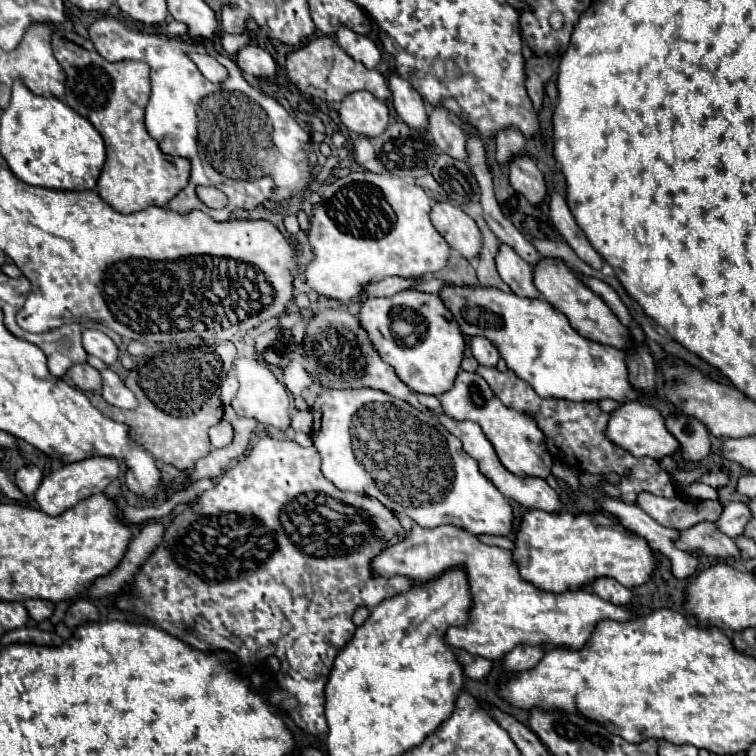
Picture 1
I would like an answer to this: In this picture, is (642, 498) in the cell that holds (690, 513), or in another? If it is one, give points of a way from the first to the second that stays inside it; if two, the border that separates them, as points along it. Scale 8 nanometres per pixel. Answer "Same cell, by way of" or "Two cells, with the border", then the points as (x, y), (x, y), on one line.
Same cell, by way of (680, 506)

